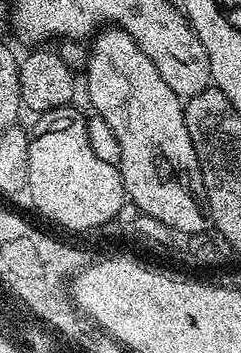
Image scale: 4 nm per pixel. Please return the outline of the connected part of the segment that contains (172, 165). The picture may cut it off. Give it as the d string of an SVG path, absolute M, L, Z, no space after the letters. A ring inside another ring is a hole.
M108 28L90 44L88 72L84 76L86 90L94 98L93 105L112 124L112 132L116 132L116 163L124 180L127 199L135 211L152 216L167 225L180 226L191 234L207 233L211 225L206 222L206 213L210 211L206 205L204 180L200 172L200 164L196 160L196 152L192 152L192 140L188 140L188 131L184 128L182 115L182 98L168 87L160 72L135 44L120 29Z

